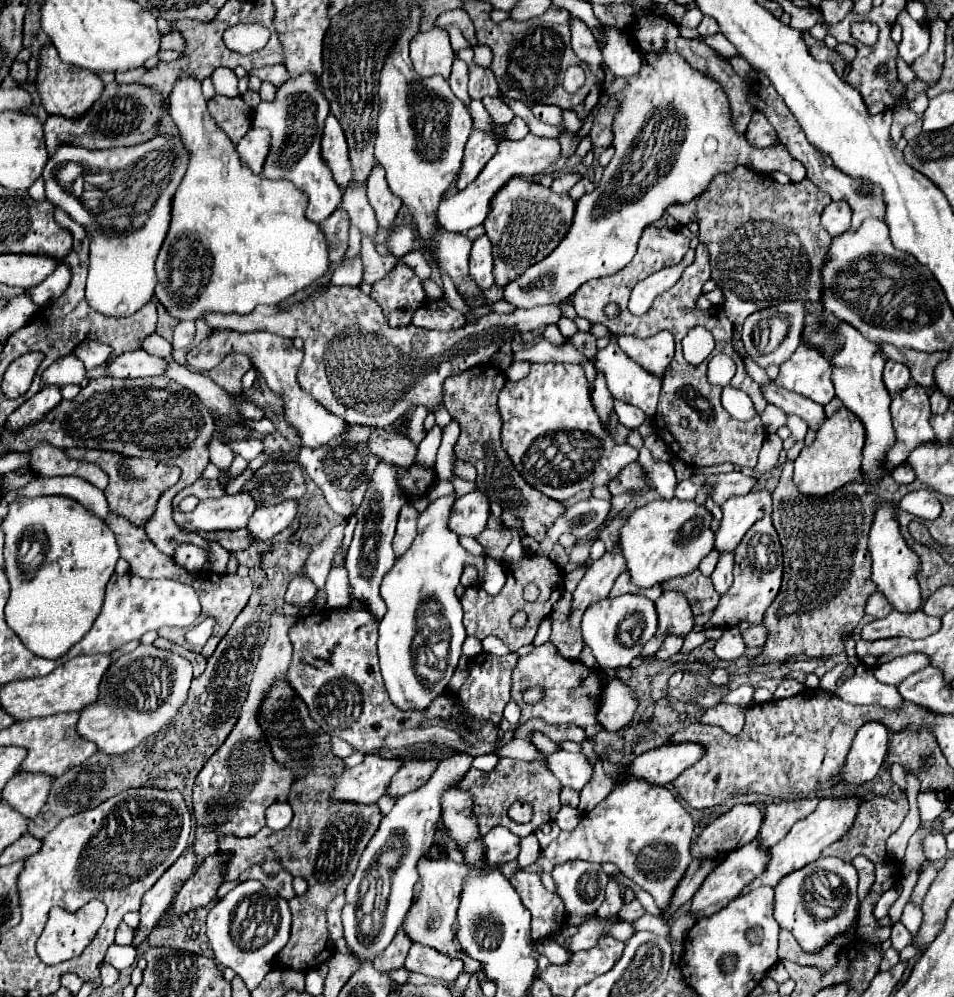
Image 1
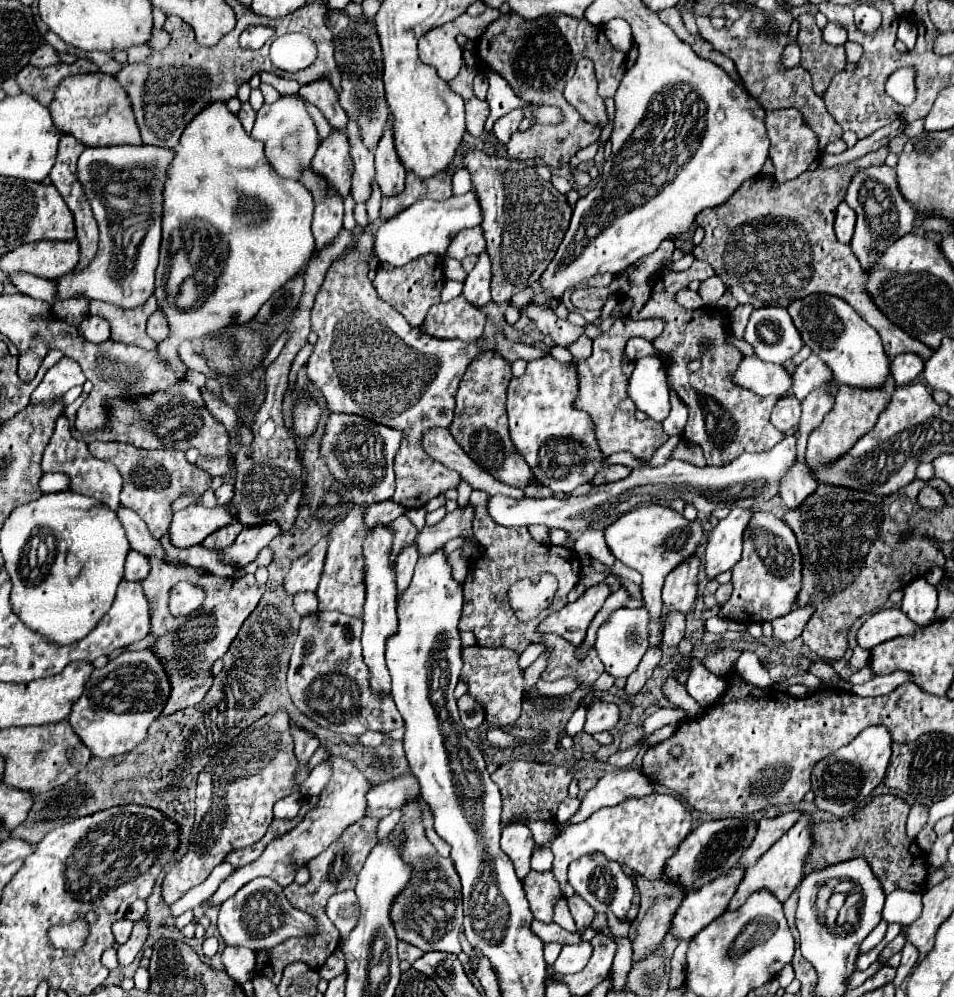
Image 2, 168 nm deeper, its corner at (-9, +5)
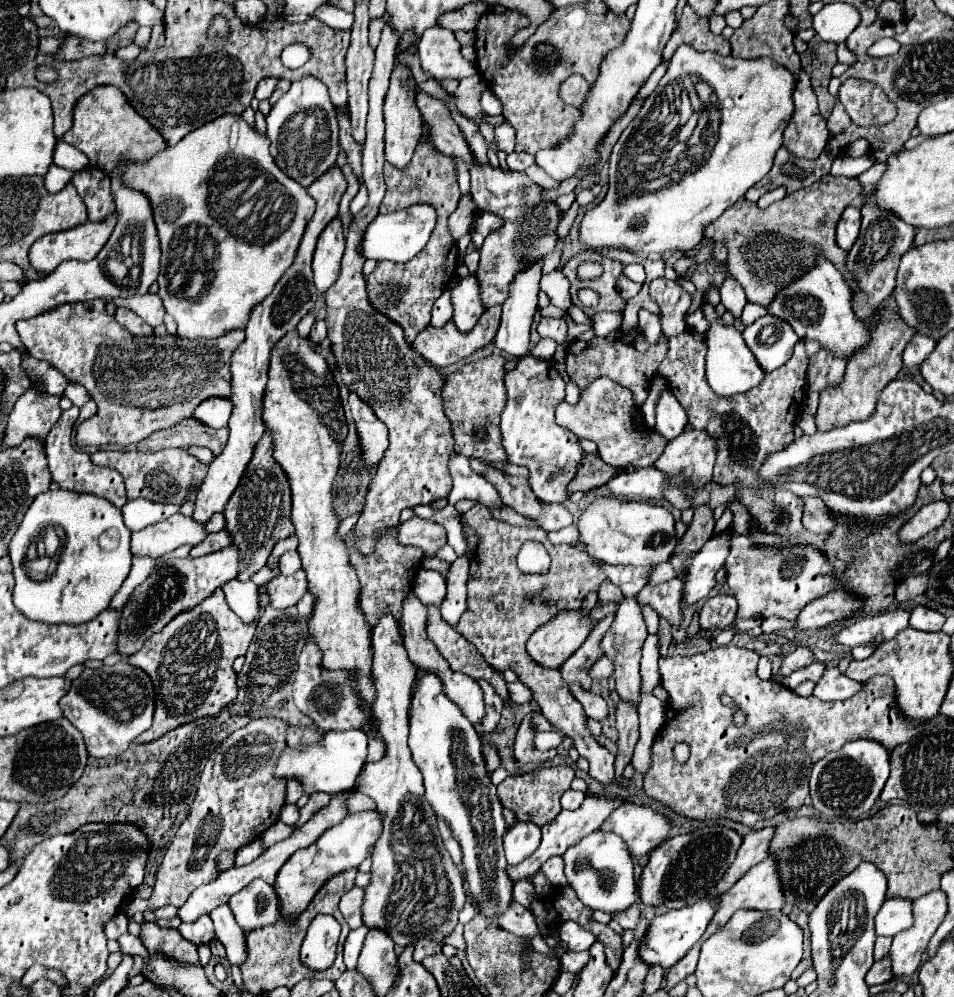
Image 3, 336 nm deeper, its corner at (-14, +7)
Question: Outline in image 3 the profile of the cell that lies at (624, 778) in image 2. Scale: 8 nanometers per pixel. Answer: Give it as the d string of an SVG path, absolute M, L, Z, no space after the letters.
M593 794L593 796L587 796L585 802L583 802L577 810L561 810L561 814L559 814L555 820L551 820L551 822L547 822L547 824L543 826L541 846L539 846L529 858L525 858L521 864L507 868L507 874L509 874L515 882L521 880L521 878L529 878L529 876L537 874L539 868L541 868L541 864L543 864L547 858L551 858L551 856L563 856L563 852L565 852L571 844L577 844L579 840L583 840L583 836L595 832L595 830L603 824L603 820L605 820L615 808L619 808L621 804L625 804L625 800L623 800L621 796L597 796L597 794Z

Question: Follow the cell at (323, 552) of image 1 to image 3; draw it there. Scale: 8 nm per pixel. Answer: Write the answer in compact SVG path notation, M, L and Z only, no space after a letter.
M297 570L291 576L277 576L271 582L267 582L267 594L273 608L289 608L295 606L297 600L309 590L307 578L303 570Z

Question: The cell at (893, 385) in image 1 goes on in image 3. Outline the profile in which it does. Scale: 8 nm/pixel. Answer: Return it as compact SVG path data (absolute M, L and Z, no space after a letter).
M915 334L903 352L903 364L907 368L919 366L933 352L933 348L935 348L935 340L921 336L921 334Z

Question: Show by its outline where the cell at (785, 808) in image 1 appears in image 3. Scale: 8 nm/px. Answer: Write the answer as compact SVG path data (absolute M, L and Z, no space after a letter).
M765 826L761 830L751 830L743 838L743 844L737 852L737 860L729 866L729 870L725 872L725 876L717 884L715 894L727 892L749 868L753 868L755 864L765 860L769 856L769 844L771 844L773 836L775 836L775 826Z

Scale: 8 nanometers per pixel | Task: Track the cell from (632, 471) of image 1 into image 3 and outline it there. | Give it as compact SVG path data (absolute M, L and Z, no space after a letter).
M585 454L577 476L569 484L569 492L589 492L593 488L599 488L615 478L619 472L623 472L623 468L611 468L611 464L605 464L599 456Z

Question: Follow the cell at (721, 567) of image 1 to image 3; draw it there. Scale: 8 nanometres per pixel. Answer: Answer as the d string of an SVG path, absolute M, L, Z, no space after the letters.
M717 594L707 598L699 612L699 624L703 630L715 630L731 626L735 620L737 602L729 594Z

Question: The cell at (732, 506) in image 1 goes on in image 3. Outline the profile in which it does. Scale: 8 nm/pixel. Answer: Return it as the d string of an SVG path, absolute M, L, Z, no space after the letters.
M731 528L715 534L691 560L691 568L685 574L685 594L683 598L689 604L705 600L715 588L715 574L725 566L731 548Z

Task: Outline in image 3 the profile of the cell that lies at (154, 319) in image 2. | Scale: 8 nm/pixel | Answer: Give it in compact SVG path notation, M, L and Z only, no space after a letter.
M143 294L143 296L131 296L131 298L118 298L114 299L115 306L125 306L125 308L131 308L133 312L137 312L147 324L151 324L153 328L155 326L161 326L163 324L163 318L165 318L165 308L163 308L163 302L159 300L157 294Z

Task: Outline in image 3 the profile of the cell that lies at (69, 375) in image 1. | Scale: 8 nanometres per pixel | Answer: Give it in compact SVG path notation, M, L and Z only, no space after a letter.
M37 388L27 390L17 402L9 416L3 446L17 446L27 436L45 438L51 426L59 420L61 396L39 392Z

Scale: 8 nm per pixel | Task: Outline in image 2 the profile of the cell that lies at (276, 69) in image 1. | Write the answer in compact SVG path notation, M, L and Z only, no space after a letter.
M260 74L262 76L262 82L274 86L278 90L280 96L288 96L288 94L296 94L298 92L298 84L294 80L286 80L286 78L280 78L276 74Z

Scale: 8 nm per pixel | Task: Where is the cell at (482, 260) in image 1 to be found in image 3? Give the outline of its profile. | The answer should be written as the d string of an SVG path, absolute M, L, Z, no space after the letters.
M469 274L461 278L461 282L451 292L453 300L453 322L461 332L469 332L479 316L485 312L481 296L479 296L479 278L477 274Z

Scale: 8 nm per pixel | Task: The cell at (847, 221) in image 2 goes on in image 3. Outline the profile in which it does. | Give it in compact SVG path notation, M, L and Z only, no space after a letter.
M855 206L845 208L839 224L837 224L837 244L843 250L851 250L857 234L859 234L859 226L861 226L861 212Z

